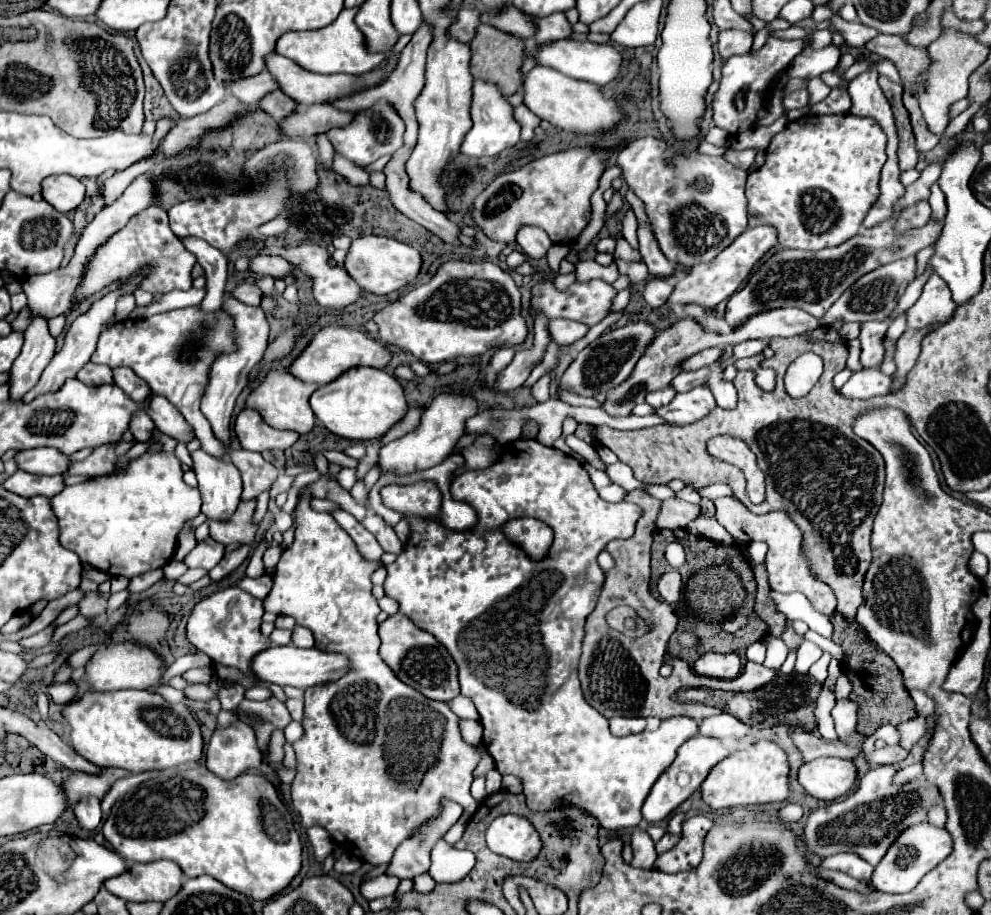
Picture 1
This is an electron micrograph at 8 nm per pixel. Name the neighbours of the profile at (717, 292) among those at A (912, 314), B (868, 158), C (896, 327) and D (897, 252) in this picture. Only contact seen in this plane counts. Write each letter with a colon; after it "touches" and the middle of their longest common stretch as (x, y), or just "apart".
A: apart
B: touches (769, 226)
C: apart
D: touches (740, 288)

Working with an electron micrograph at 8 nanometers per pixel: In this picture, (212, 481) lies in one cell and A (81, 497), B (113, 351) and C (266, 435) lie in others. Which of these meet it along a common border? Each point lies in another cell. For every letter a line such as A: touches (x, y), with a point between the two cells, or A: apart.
A: touches (200, 497)
B: touches (232, 463)
C: apart

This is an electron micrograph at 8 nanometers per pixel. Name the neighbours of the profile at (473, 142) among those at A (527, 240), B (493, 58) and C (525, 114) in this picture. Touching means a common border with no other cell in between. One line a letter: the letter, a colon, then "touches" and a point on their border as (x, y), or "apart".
A: apart
B: touches (494, 83)
C: touches (517, 122)

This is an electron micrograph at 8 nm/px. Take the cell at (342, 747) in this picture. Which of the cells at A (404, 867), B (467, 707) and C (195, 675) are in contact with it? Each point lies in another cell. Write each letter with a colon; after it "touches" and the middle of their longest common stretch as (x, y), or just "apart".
A: touches (426, 823)
B: touches (452, 710)
C: apart

